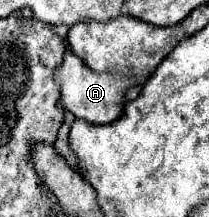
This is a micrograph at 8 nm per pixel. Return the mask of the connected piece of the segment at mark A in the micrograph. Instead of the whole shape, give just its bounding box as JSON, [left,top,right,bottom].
[54,41,136,125]

